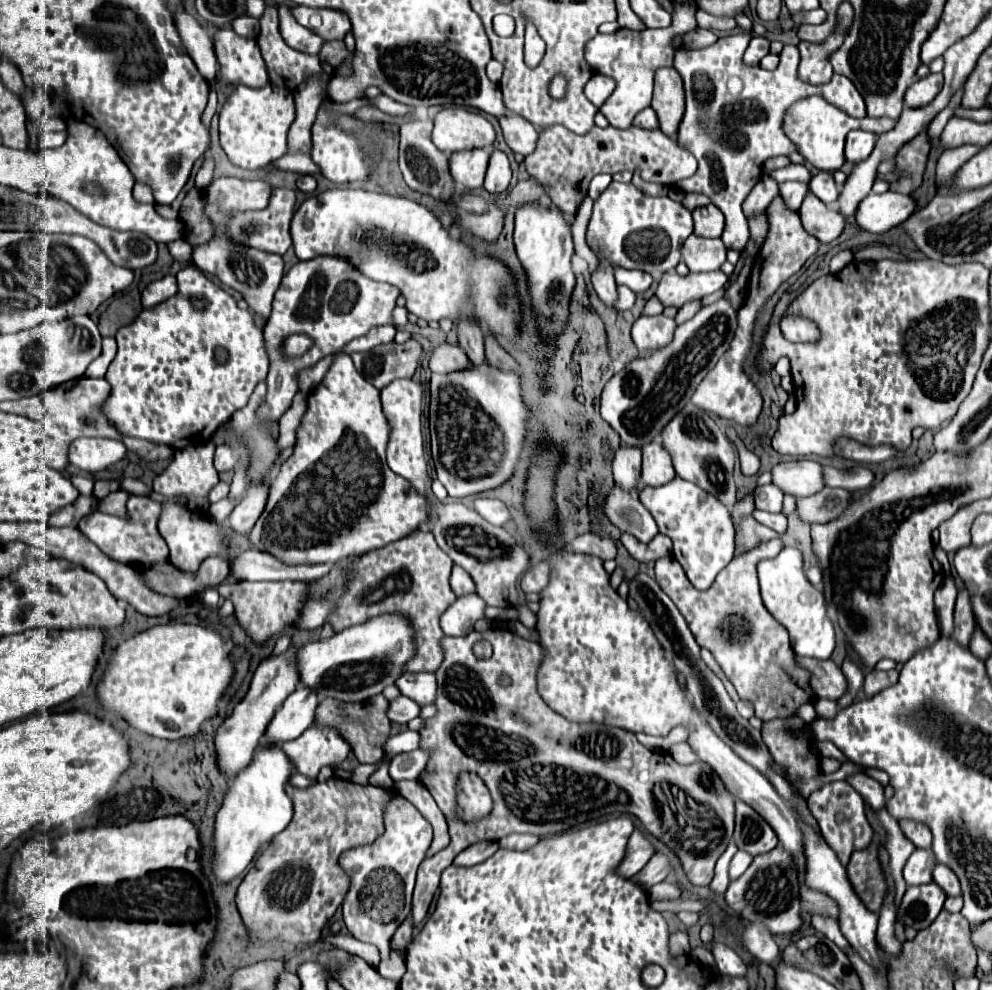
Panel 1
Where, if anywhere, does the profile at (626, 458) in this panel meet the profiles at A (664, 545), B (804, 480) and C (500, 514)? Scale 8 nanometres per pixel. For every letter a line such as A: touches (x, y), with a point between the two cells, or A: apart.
A: apart
B: apart
C: apart

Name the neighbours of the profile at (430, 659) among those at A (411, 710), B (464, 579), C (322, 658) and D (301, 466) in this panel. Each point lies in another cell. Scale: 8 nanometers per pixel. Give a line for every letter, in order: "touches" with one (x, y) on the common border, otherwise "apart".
A: apart
B: touches (451, 583)
C: touches (391, 611)
D: touches (387, 545)

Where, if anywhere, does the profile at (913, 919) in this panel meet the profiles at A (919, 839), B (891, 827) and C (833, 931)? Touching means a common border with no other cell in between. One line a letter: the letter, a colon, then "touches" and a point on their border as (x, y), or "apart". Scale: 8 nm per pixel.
A: apart
B: touches (901, 900)
C: apart

